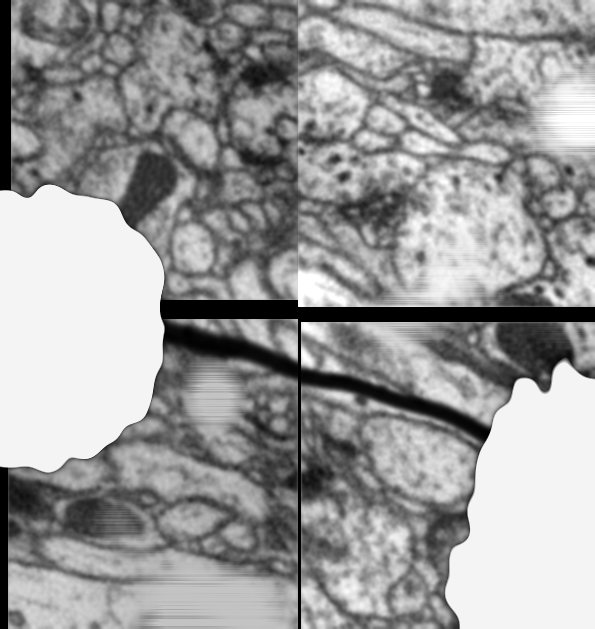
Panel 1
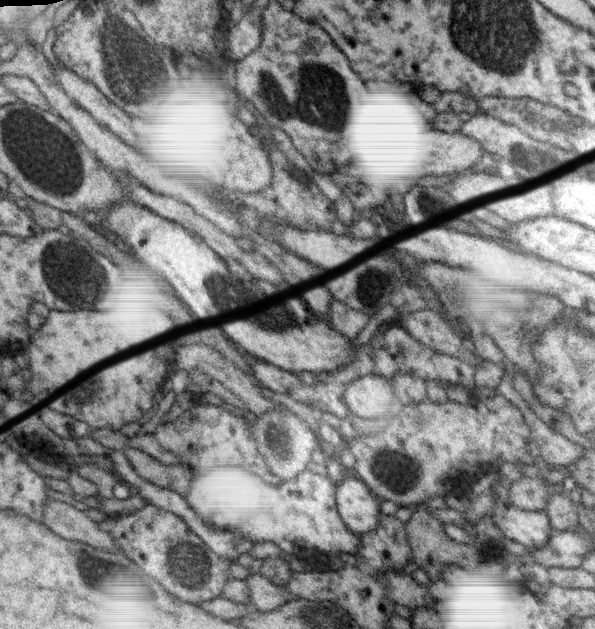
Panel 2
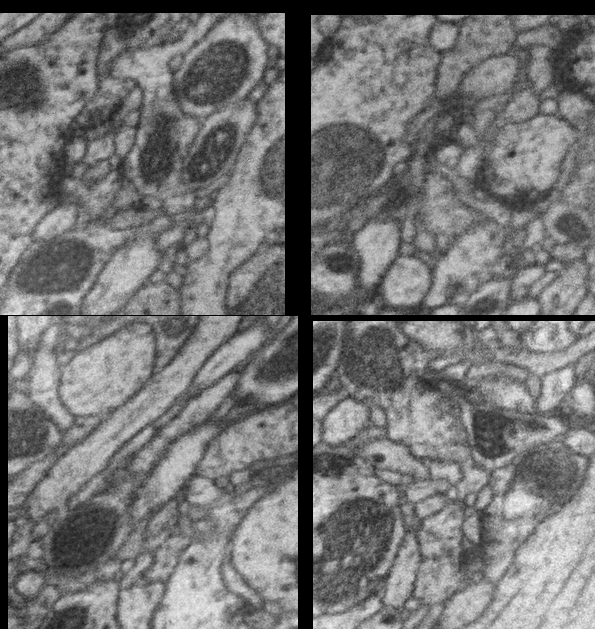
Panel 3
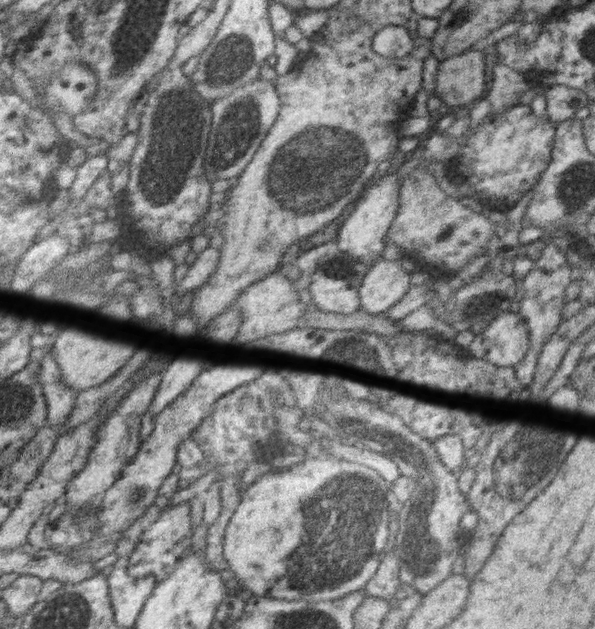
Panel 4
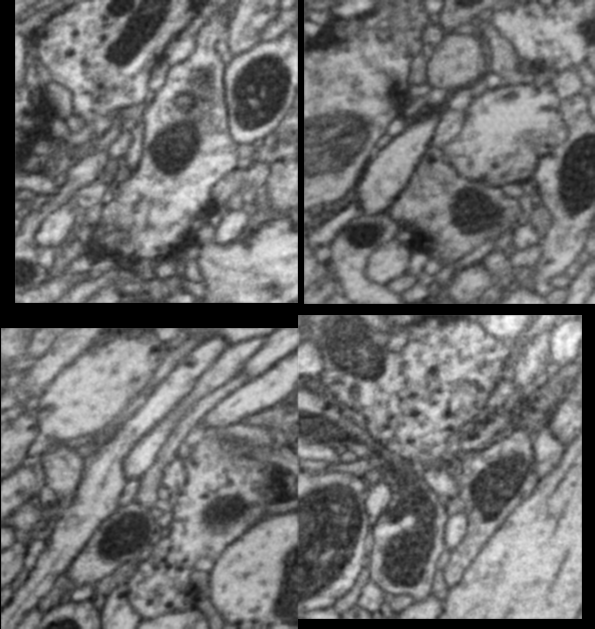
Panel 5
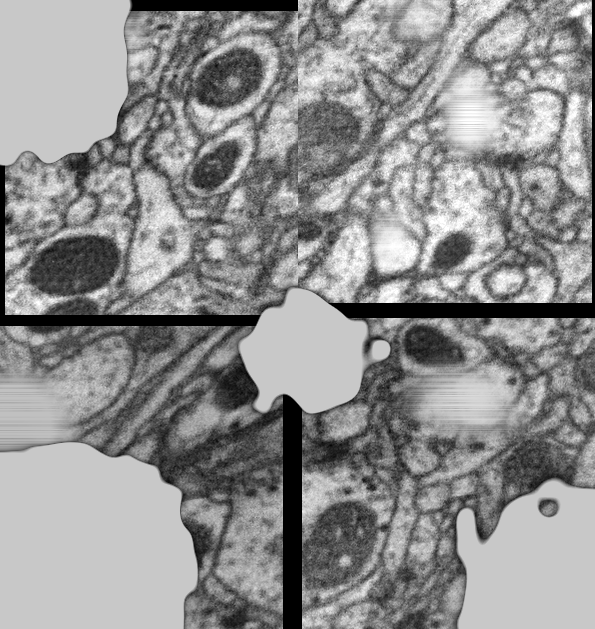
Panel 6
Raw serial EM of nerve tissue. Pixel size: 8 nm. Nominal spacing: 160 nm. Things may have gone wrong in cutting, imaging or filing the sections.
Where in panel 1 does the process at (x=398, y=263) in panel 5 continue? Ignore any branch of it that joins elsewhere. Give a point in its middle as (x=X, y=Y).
(x=194, y=248)

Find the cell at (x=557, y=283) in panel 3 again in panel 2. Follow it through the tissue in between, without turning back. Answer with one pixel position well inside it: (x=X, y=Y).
(x=301, y=518)

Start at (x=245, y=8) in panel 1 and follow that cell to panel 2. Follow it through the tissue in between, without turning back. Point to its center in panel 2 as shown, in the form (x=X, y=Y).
(x=265, y=597)

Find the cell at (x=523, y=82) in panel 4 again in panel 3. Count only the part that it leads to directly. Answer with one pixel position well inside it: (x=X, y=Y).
(x=526, y=104)

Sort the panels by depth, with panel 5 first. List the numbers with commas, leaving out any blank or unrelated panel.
5, 4, 3, 6, 2, 1

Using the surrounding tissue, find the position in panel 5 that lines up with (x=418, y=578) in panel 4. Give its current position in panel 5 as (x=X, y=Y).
(x=400, y=582)

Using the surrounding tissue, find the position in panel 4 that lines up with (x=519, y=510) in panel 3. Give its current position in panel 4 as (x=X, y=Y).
(x=511, y=479)

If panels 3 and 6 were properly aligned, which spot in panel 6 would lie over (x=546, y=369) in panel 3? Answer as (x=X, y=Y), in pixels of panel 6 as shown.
(x=535, y=366)

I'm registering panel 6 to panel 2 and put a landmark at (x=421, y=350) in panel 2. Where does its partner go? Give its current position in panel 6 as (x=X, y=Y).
(x=365, y=183)

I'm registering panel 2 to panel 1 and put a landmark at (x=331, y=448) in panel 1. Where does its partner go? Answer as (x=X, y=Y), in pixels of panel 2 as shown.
(x=310, y=184)

